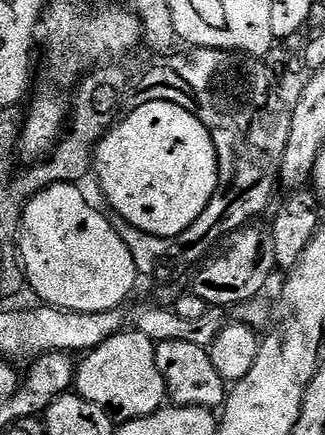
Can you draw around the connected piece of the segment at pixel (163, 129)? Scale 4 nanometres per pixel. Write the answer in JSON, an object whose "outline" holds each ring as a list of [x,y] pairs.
{"outline":[[[147,102],[122,115],[98,141],[92,171],[116,215],[148,235],[175,238],[203,214],[215,192],[216,148],[195,114],[174,102]]]}

